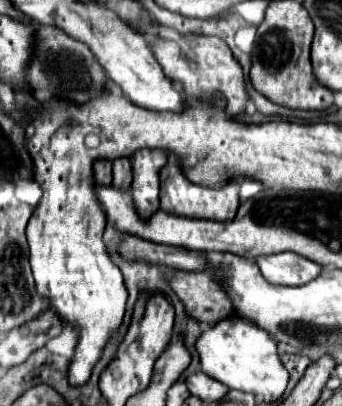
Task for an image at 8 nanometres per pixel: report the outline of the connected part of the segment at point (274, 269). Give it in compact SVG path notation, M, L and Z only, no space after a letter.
M275 253L275 255L259 255L255 263L271 285L303 285L319 275L321 265L309 261L295 253Z

